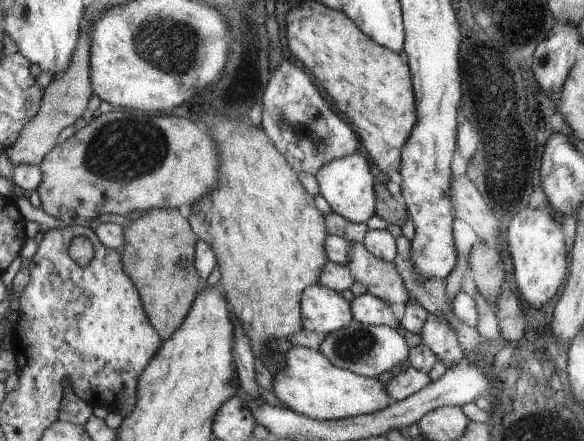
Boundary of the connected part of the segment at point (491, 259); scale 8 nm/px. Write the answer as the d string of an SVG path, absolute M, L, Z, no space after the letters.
M478 241L471 246L471 250L467 260L473 282L486 302L495 306L497 294L500 292L499 286L504 278L502 262L490 243Z

